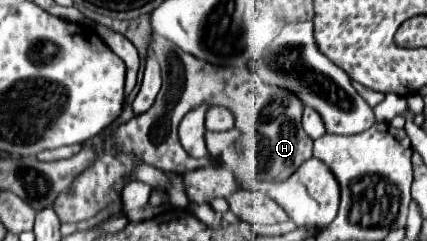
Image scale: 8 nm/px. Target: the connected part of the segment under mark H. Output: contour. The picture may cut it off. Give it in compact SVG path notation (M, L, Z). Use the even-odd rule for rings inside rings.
M266 85L266 103L260 111L258 121L258 133L262 141L262 157L260 157L260 171L258 177L264 181L282 181L290 177L296 167L300 167L304 161L312 157L312 139L304 133L300 119L302 119L302 105L300 99L294 93L288 93L288 89L280 89L274 85Z

